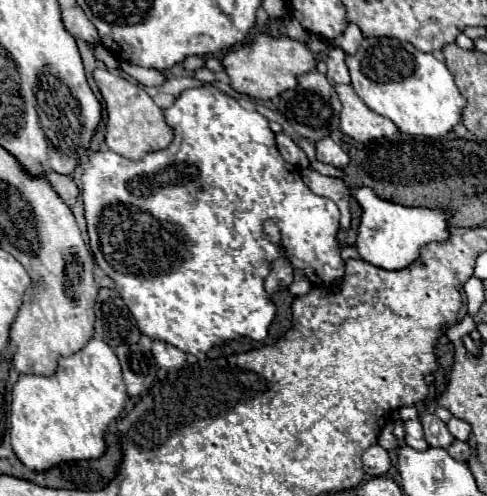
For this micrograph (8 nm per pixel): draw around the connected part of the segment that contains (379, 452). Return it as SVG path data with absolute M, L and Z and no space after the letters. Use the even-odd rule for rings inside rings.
M380 445L368 447L362 453L362 463L364 463L364 473L370 477L386 475L386 471L390 469L390 457L388 457L386 449L382 449Z

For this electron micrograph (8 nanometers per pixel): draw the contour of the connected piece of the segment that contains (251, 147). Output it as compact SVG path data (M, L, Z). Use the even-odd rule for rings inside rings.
M208 85L208 87L196 87L196 89L182 91L176 97L176 101L164 111L164 119L174 131L174 139L166 149L148 153L140 161L130 161L130 159L126 159L118 153L112 153L112 151L96 151L88 157L86 163L80 163L82 165L80 181L82 181L84 215L86 215L86 223L88 223L90 247L92 247L94 259L96 259L98 267L116 283L114 291L124 299L126 307L130 309L132 317L136 319L140 333L150 337L152 341L170 343L170 345L182 349L184 353L192 353L198 359L204 359L212 347L222 345L228 339L250 337L250 339L262 341L266 337L266 329L274 319L274 305L272 305L268 293L264 291L264 279L270 273L270 269L274 267L274 263L278 263L280 259L284 259L294 271L300 271L304 275L302 279L308 281L310 285L316 285L316 287L324 285L324 289L336 289L340 285L340 281L344 277L344 261L340 257L340 245L336 241L336 233L340 227L338 225L340 211L332 199L316 195L302 181L300 171L282 159L282 155L276 147L276 141L274 141L274 133L268 125L268 119L264 115L260 115L258 111L244 109L234 97L218 91L216 87ZM266 219L276 221L280 227L282 239L278 245L272 245L270 241L266 241L266 237L262 233L262 223Z

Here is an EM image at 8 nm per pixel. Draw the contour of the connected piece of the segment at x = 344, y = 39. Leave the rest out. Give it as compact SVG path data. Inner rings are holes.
M348 25L346 31L332 41L332 47L340 47L346 55L354 55L362 39L364 39L364 37L362 37L360 29L356 29L356 25Z

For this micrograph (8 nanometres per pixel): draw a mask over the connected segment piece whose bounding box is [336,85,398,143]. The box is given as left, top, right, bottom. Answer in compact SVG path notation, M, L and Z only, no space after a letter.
M336 85L336 93L342 103L340 127L344 135L352 137L356 143L368 143L380 137L394 137L394 133L398 131L396 125L390 119L368 109L354 93L352 85Z

